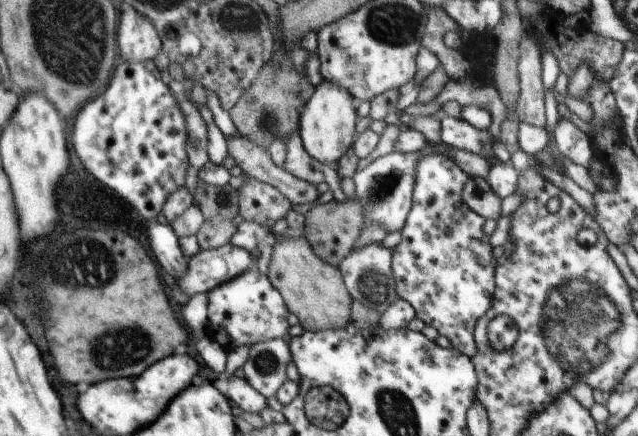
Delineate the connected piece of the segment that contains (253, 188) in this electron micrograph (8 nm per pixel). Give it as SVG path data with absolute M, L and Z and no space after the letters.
M248 177L239 187L238 192L239 215L243 217L245 222L255 221L263 227L267 225L267 227L272 228L279 219L286 217L288 198L277 187Z

